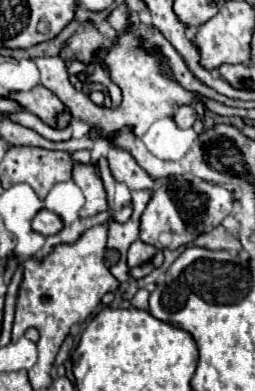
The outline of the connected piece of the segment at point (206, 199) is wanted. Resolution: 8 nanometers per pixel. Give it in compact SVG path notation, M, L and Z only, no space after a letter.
M163 179L161 185L151 193L151 199L141 215L139 225L139 239L143 243L149 243L157 249L161 249L159 237L163 231L169 231L173 235L173 241L169 243L169 249L179 249L189 243L193 243L201 233L209 233L213 227L217 227L231 211L233 195L221 185L213 185L207 181L177 181L177 179Z

